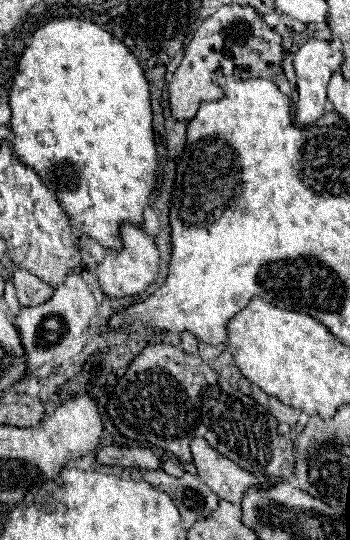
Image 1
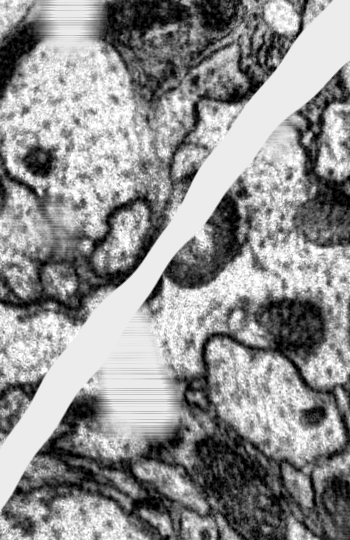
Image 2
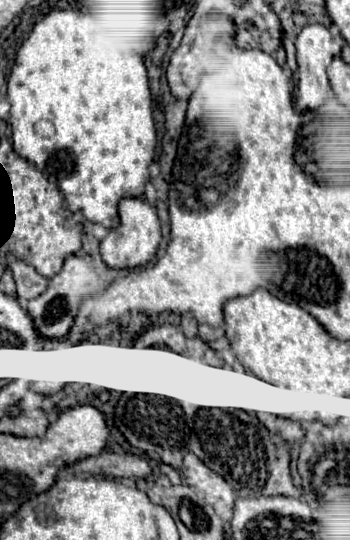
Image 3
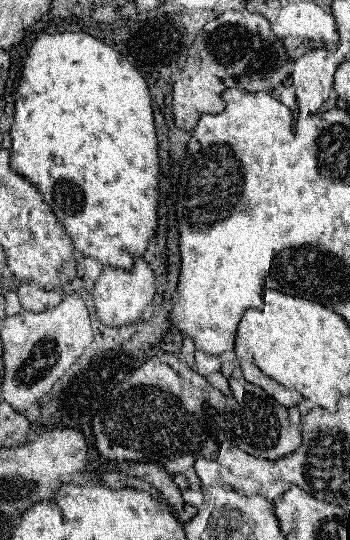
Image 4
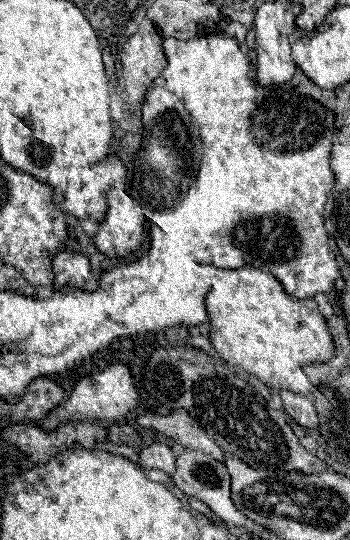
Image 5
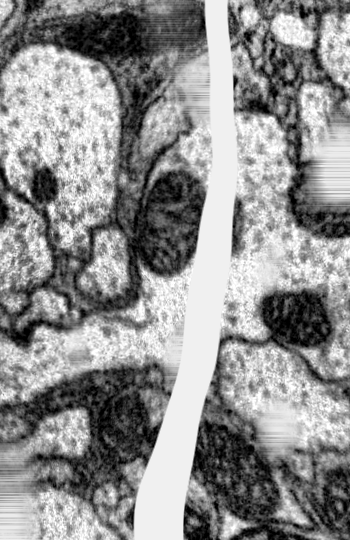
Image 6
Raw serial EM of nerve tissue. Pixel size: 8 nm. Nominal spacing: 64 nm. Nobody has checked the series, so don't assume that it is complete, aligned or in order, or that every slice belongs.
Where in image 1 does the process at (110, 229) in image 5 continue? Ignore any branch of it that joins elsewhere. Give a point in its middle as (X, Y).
(125, 273)

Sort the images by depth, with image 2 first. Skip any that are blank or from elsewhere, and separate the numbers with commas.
2, 5, 6, 3, 1, 4

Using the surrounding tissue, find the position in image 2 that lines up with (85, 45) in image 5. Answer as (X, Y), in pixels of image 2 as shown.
(121, 92)

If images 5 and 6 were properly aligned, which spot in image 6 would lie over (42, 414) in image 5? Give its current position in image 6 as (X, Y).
(11, 442)

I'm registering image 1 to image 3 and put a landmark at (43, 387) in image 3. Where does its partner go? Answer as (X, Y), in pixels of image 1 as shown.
(45, 373)

